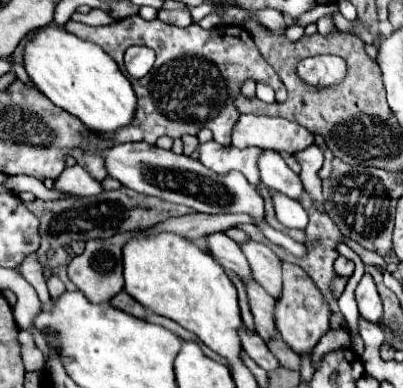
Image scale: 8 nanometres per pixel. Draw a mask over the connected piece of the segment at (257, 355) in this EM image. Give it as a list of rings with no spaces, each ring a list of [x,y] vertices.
[[[241,327],[241,343],[245,353],[265,371],[273,371],[279,369],[279,361],[273,357],[273,353],[269,351],[269,347],[265,345],[265,341],[259,335],[249,335],[245,327]]]

